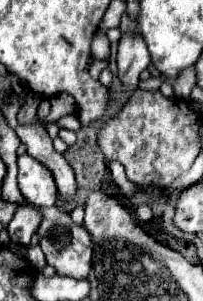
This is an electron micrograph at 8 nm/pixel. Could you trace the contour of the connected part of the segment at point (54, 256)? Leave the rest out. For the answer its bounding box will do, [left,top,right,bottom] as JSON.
[38,207,94,279]

